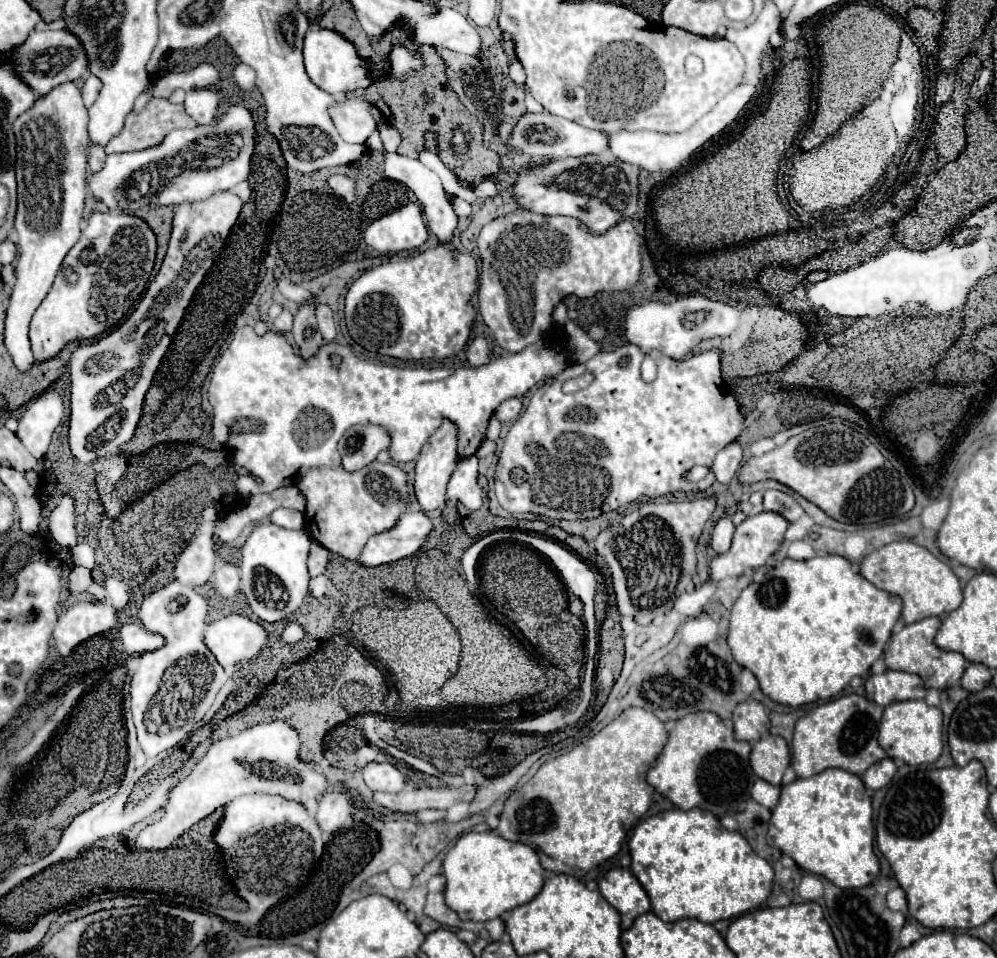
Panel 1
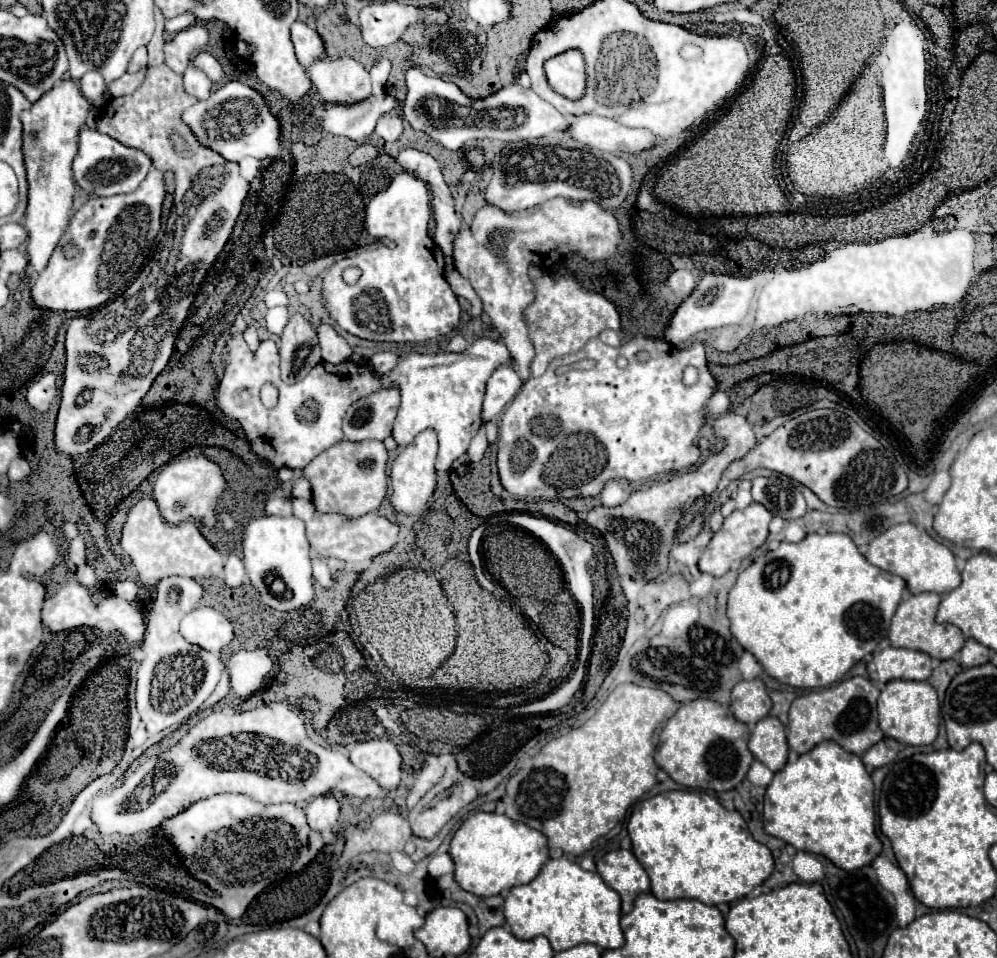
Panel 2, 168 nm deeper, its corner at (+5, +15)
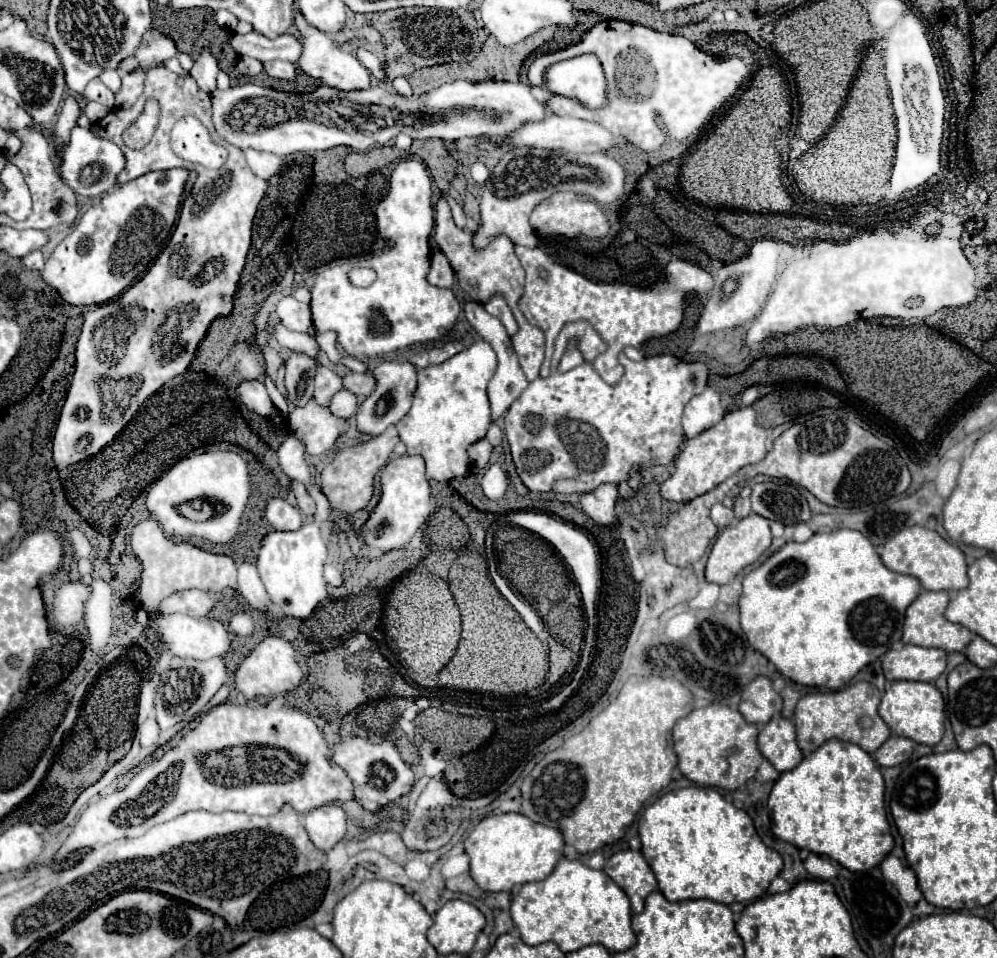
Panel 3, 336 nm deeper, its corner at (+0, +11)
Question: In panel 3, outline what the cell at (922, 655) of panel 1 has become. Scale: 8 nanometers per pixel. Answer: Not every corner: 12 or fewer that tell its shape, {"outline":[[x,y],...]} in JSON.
{"outline":[[922,590],[902,642],[962,652],[972,632],[948,622],[948,592]]}

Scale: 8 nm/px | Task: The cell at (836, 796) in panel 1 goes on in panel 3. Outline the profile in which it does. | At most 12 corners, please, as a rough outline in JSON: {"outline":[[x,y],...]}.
{"outline":[[828,740],[770,792],[776,838],[852,872],[894,848],[868,752]]}

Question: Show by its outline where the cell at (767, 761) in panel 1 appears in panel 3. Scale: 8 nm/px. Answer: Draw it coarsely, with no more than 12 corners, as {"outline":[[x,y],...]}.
{"outline":[[780,714],[760,728],[758,750],[778,772],[802,760],[794,724]]}

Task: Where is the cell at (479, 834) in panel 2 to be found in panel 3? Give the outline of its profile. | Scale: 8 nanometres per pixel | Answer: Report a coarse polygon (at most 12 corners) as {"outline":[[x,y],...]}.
{"outline":[[482,818],[464,840],[484,892],[544,880],[560,860],[556,828]]}

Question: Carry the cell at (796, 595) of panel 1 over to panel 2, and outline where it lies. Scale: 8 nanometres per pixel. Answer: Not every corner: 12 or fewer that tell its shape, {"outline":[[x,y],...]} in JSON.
{"outline":[[847,534],[781,542],[729,592],[769,676],[839,682],[907,590]]}

